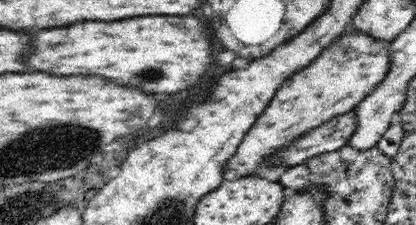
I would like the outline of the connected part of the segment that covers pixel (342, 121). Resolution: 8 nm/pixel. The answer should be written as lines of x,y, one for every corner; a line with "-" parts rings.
356,111
332,117
320,127
296,138
286,147
274,152
269,159
277,167
296,166
315,155
339,150
356,131

